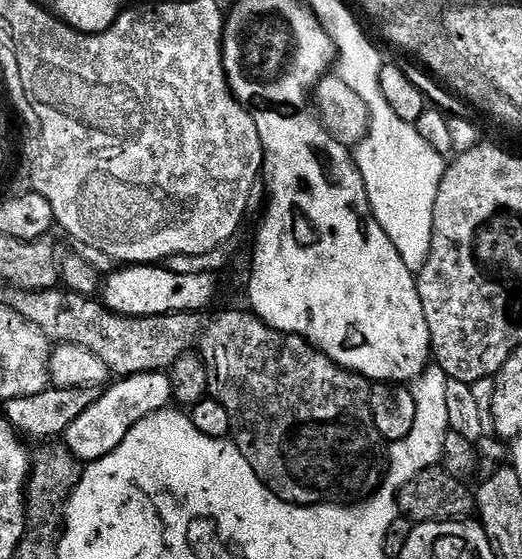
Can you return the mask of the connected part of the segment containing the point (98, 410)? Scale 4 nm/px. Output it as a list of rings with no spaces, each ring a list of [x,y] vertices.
[[[145,372],[135,376],[123,376],[115,379],[99,395],[98,400],[92,402],[92,406],[88,406],[88,410],[84,410],[84,414],[80,414],[80,418],[76,418],[72,426],[68,426],[64,434],[64,442],[72,450],[72,454],[76,454],[78,460],[83,462],[99,460],[112,454],[112,450],[116,450],[116,446],[124,442],[128,430],[132,430],[136,422],[148,418],[161,408],[171,407],[171,404],[170,378],[166,372]]]

